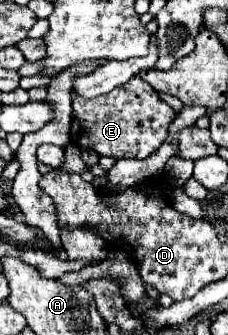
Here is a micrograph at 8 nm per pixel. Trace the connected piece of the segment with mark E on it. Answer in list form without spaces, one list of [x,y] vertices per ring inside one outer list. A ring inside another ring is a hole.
[[[133,77],[125,83],[125,87],[117,87],[117,91],[111,91],[109,95],[99,95],[93,99],[73,95],[71,143],[79,149],[93,149],[99,155],[109,155],[115,159],[145,159],[161,147],[175,115],[175,109],[163,103],[149,83]]]

